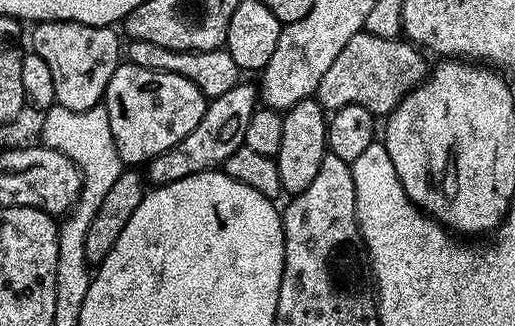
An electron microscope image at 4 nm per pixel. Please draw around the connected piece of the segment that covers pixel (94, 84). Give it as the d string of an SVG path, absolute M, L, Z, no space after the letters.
M42 20L34 28L37 29L33 32L31 48L47 62L51 70L56 103L67 110L91 110L98 107L105 99L111 74L115 74L117 65L123 60L123 40L118 29L70 20Z

